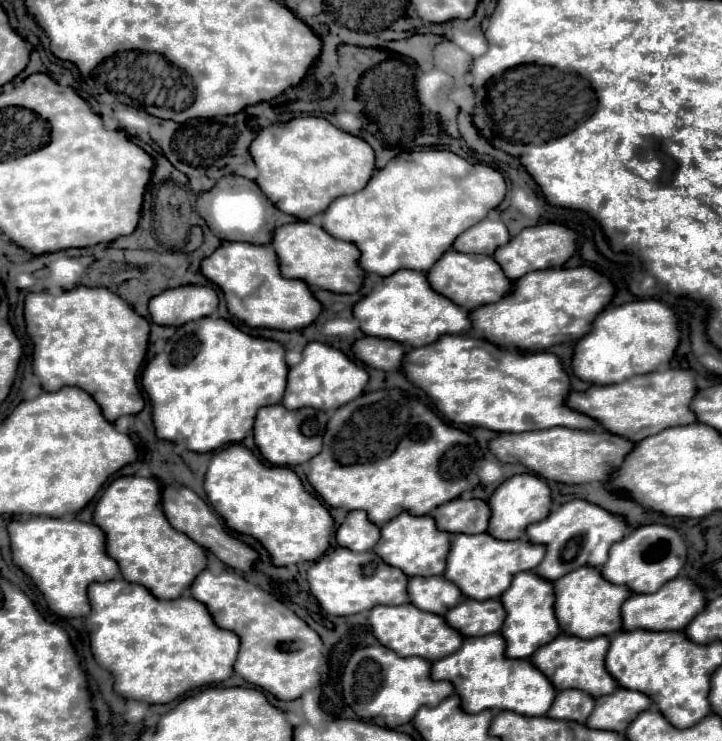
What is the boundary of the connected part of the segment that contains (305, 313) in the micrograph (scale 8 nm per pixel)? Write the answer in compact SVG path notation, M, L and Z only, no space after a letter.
M224 242L212 256L208 256L202 262L202 274L208 276L212 282L216 282L222 288L230 314L236 316L238 320L246 322L252 328L264 326L264 328L276 328L276 330L284 330L284 332L302 330L302 328L310 326L322 312L320 300L312 294L312 290L306 282L284 278L280 274L276 250L272 246L256 246L256 244L246 244L246 242Z

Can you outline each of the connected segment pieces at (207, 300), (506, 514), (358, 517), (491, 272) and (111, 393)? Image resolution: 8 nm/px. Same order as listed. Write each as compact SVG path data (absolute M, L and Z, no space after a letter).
M186 284L164 290L150 300L150 314L156 324L182 326L192 320L200 320L218 310L220 296L212 286Z
M514 474L496 488L496 492L490 496L488 502L492 508L488 532L498 540L518 540L524 538L526 528L532 522L540 522L550 514L552 492L550 486L536 474Z
M352 510L336 530L336 540L352 552L366 552L380 540L380 528L368 518L368 514L364 514L364 510Z
M448 250L428 272L428 282L436 292L450 298L458 306L466 310L476 310L476 306L486 306L488 302L498 302L508 294L508 286L512 286L514 280L510 280L500 266L496 266L496 260L492 256L482 254L462 254L456 250Z
M86 286L58 296L34 292L26 296L24 318L34 342L32 370L46 392L60 390L60 386L78 386L94 396L110 422L144 410L146 402L136 378L148 352L150 322L126 300L108 288Z

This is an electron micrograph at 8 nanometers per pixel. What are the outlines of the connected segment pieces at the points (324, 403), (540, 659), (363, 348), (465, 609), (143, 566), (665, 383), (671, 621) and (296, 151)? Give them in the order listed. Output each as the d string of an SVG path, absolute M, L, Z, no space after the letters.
M310 342L302 352L302 362L290 368L288 372L288 388L282 404L290 410L312 406L318 410L336 410L352 398L358 398L368 386L368 372L364 366L350 360L342 350L326 346L322 342Z
M560 634L550 644L536 650L536 654L530 656L530 662L540 672L544 672L558 690L578 688L578 690L592 694L594 698L600 698L600 696L612 694L618 688L616 678L606 670L608 646L610 646L608 636L596 636L596 638L590 638L590 640L584 640L584 638L578 638L578 636Z
M362 338L354 344L356 356L370 368L384 372L400 372L400 358L404 358L404 346L388 338Z
M466 598L446 614L446 622L464 636L494 634L500 632L500 622L504 622L504 606L500 606L498 598Z
M120 476L96 502L94 524L106 534L106 550L118 562L128 582L146 586L160 600L174 600L188 592L192 578L206 570L206 550L186 534L176 534L160 506L162 484L150 476Z
M664 368L650 374L634 376L620 384L592 386L586 392L570 392L568 406L596 418L608 432L640 442L672 426L686 426L696 422L696 414L688 410L692 394L696 394L696 376L688 368Z
M678 576L670 582L666 582L658 592L654 594L632 594L624 606L622 606L622 618L624 618L624 628L626 630L684 630L700 610L704 610L706 602L706 592L702 586L698 586L692 578L688 576Z
M318 116L292 118L286 124L272 124L260 130L250 146L250 152L260 170L256 182L262 188L262 192L268 196L268 200L272 200L282 212L294 214L304 220L322 214L336 198L362 190L368 184L368 178L372 178L376 170L376 154L368 142L348 132L342 132L326 118L318 118Z

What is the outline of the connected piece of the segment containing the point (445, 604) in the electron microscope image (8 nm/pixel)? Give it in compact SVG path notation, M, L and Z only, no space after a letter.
M430 576L430 578L410 578L408 582L410 602L416 604L420 610L434 612L444 616L452 606L456 606L464 594L454 582L448 582L444 576Z

